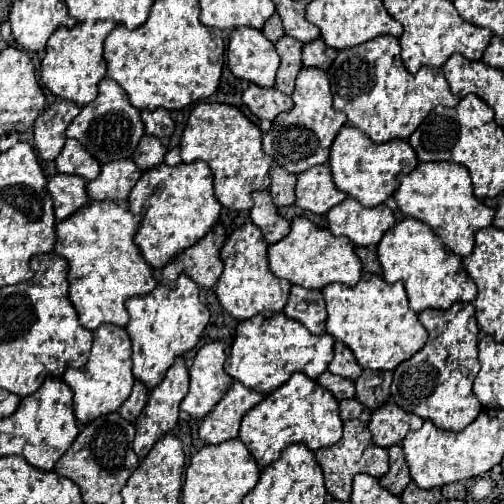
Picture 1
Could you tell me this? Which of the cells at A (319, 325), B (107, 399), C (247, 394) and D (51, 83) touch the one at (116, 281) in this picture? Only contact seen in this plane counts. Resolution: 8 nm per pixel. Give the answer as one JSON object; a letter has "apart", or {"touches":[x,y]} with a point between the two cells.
{"A":"apart","B":{"touches":[109,323]},"C":"apart","D":"apart"}

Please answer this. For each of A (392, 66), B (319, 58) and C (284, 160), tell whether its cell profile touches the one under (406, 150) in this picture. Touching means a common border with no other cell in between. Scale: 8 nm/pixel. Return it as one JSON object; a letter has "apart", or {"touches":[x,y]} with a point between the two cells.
{"A":{"touches":[369,137]},"B":"apart","C":{"touches":[333,142]}}

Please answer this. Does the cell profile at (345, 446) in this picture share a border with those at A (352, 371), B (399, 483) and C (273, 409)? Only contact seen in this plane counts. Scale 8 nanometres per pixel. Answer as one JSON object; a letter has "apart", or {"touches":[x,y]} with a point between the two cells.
{"A":"apart","B":{"touches":[388,464]},"C":{"touches":[335,442]}}

